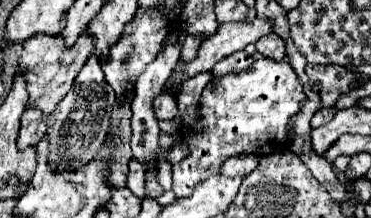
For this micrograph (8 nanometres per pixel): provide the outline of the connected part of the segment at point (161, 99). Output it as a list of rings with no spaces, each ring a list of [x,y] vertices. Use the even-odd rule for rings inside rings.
[[[162,93],[154,99],[154,113],[158,119],[174,119],[176,117],[176,99],[168,93]]]

